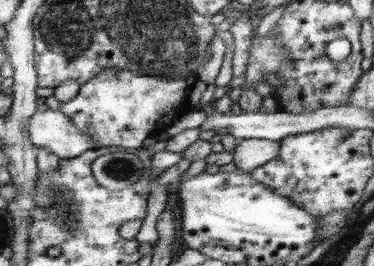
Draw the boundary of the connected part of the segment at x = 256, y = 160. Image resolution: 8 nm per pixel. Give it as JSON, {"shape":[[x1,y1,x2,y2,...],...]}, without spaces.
{"shape":[[244,139,239,140,233,149,232,169,245,172,257,169,278,156,279,141,268,139]]}

